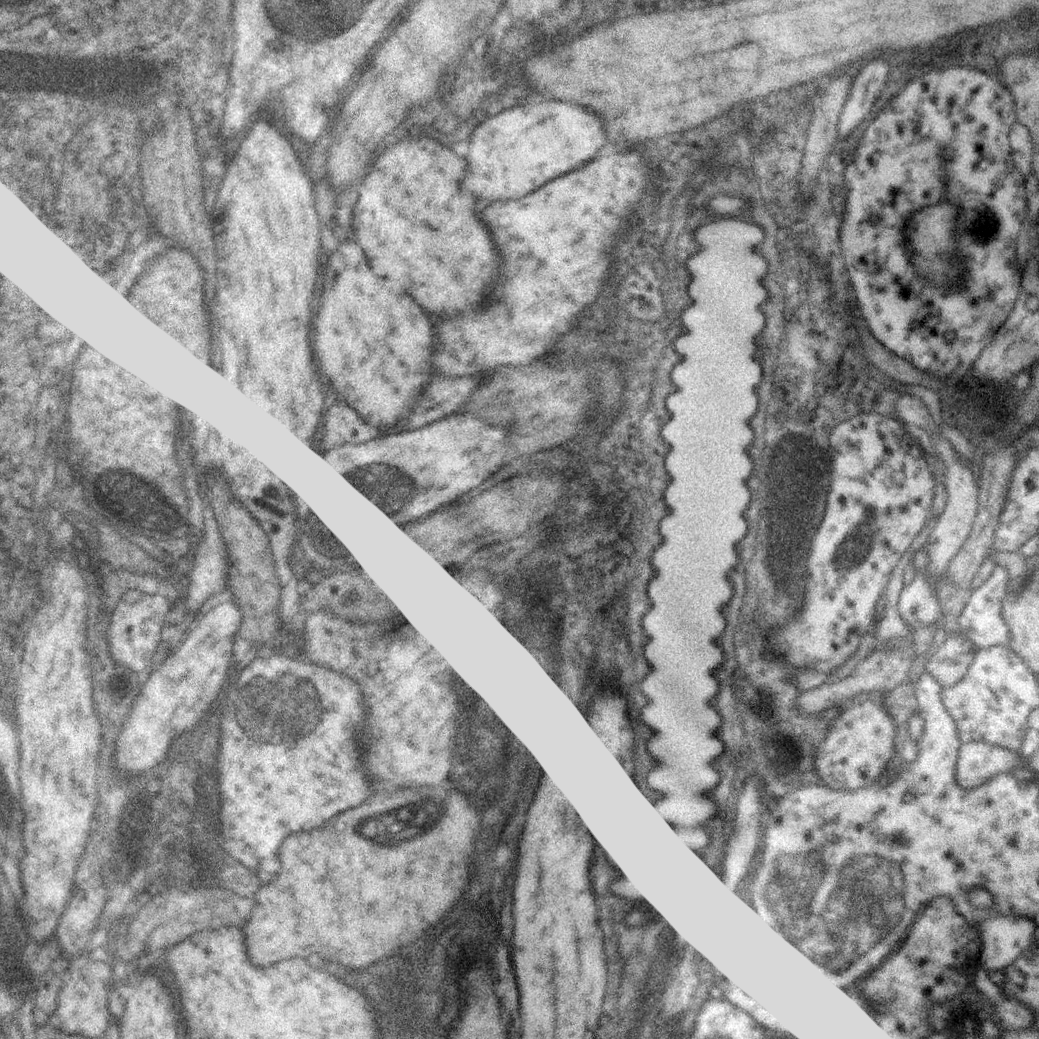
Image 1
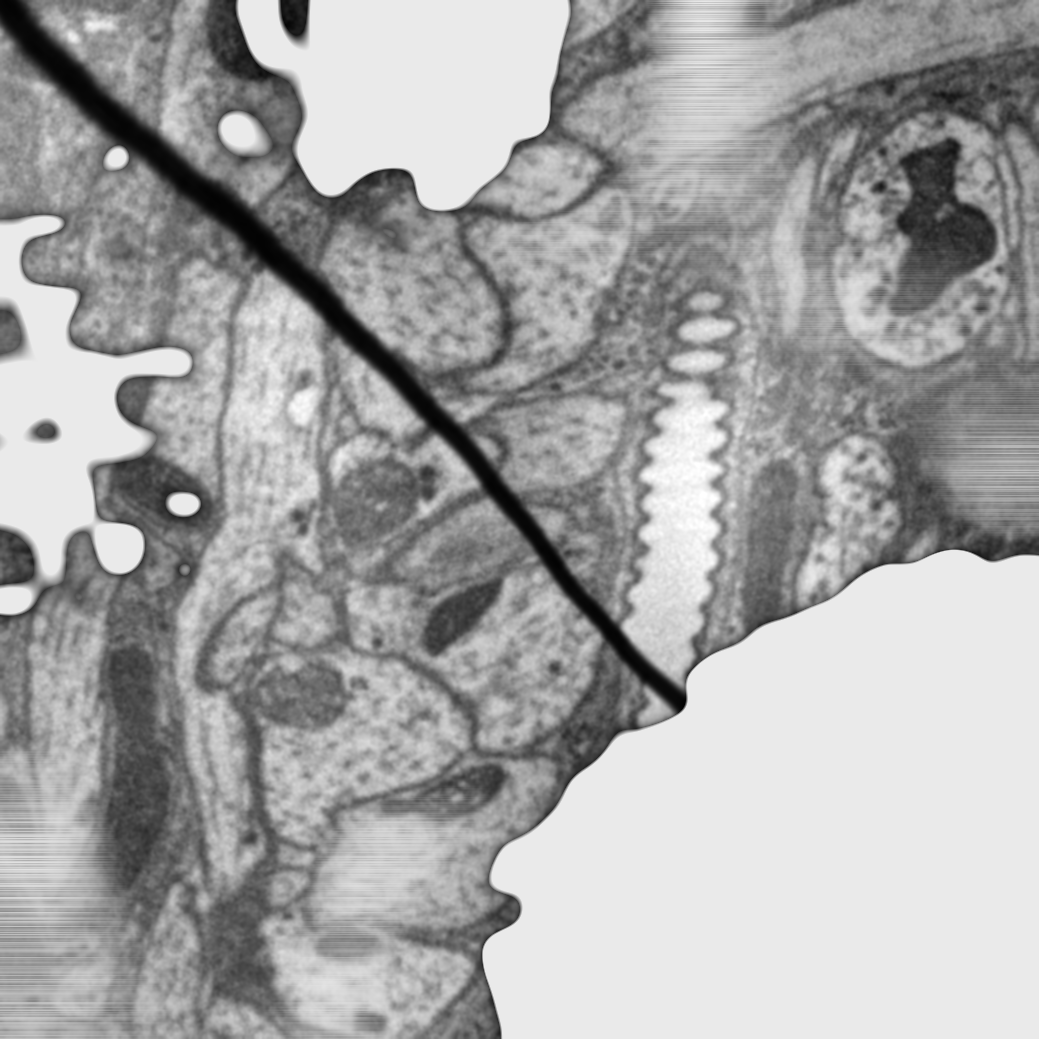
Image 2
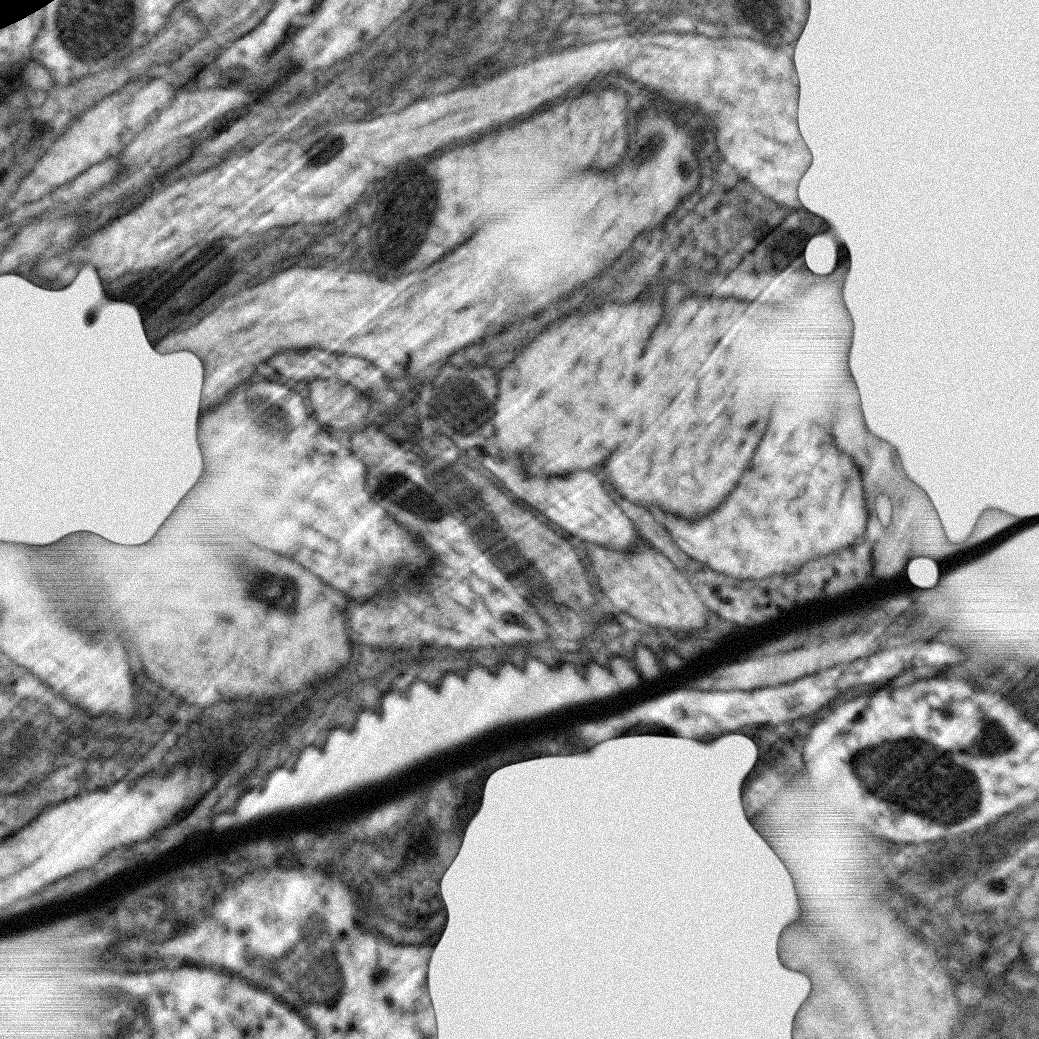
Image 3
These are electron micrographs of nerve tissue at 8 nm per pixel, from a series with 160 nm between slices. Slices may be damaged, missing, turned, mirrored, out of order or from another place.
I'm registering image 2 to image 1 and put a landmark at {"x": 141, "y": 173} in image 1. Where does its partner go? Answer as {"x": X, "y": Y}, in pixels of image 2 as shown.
{"x": 137, "y": 167}

